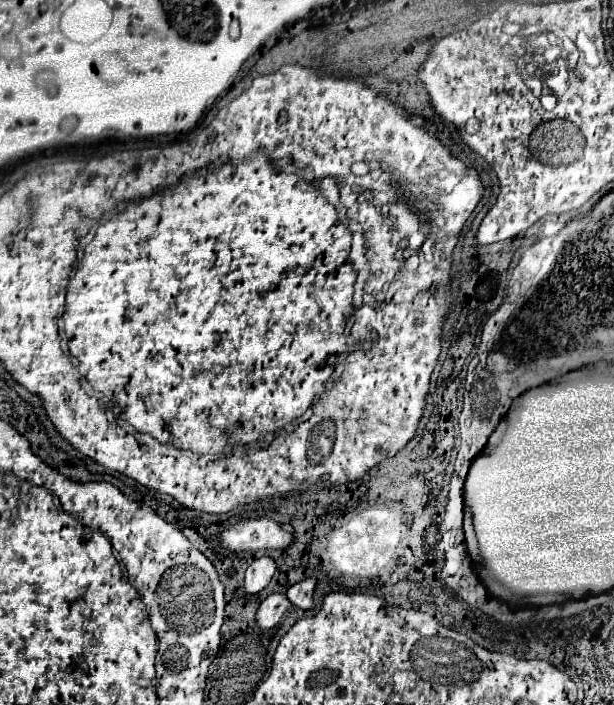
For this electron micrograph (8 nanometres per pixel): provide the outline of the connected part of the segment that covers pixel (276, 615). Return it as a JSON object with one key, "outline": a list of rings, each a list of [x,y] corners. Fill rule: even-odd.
{"outline":[[[275,593],[269,595],[257,609],[255,615],[255,623],[259,629],[271,629],[279,623],[279,619],[291,609],[291,603],[287,601],[287,597],[283,593]]]}

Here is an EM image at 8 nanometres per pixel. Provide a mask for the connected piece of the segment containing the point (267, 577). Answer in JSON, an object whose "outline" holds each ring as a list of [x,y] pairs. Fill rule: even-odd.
{"outline":[[[261,557],[261,559],[255,559],[249,567],[247,567],[247,573],[245,573],[245,591],[249,595],[255,595],[259,593],[273,577],[275,573],[275,561],[271,557]]]}

